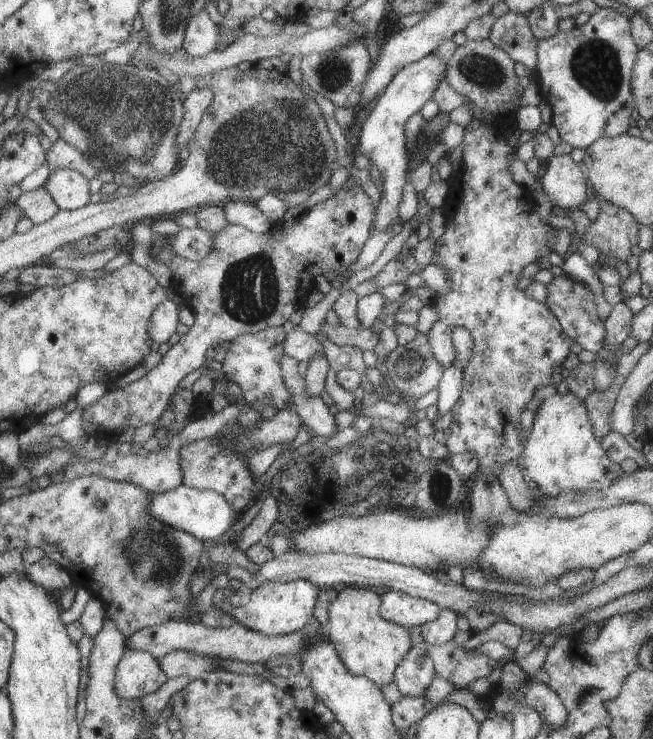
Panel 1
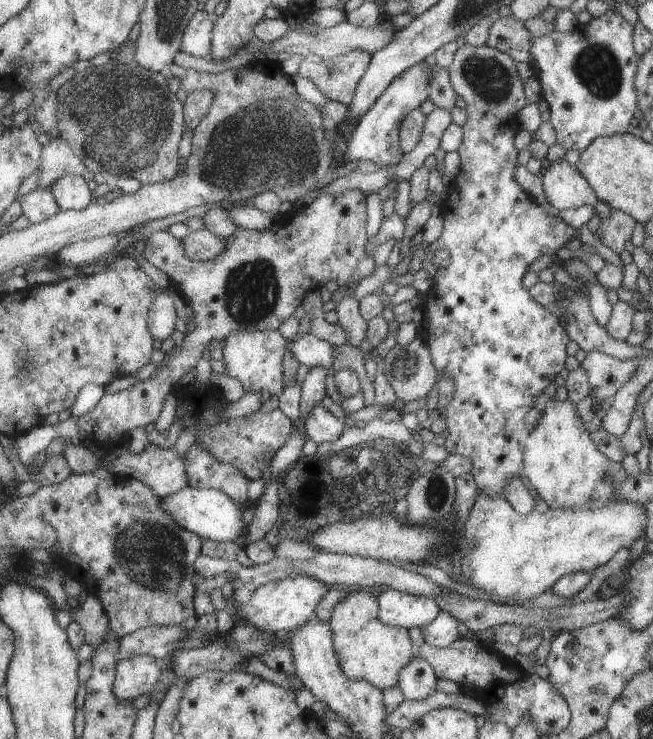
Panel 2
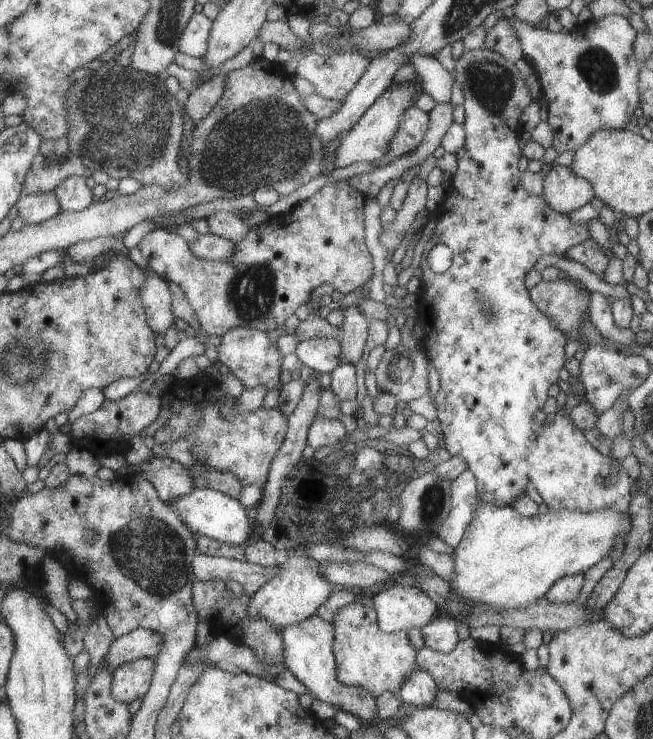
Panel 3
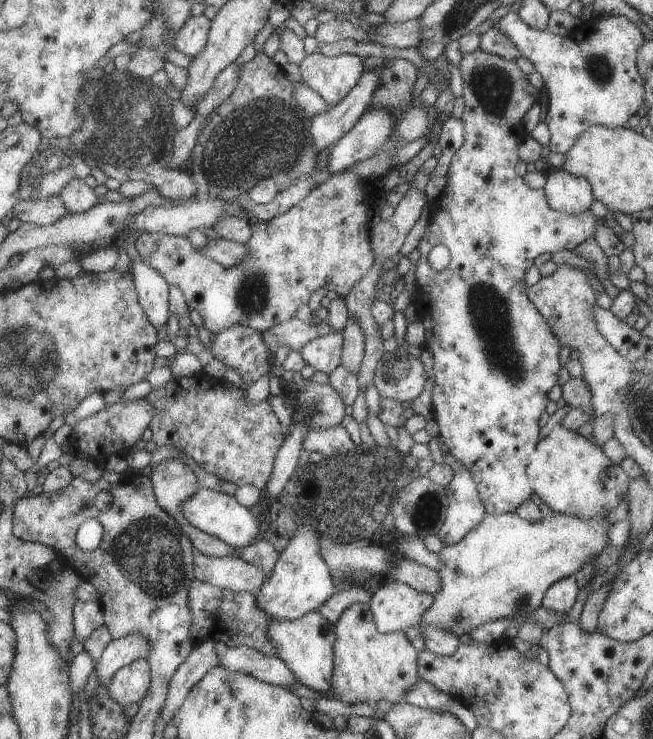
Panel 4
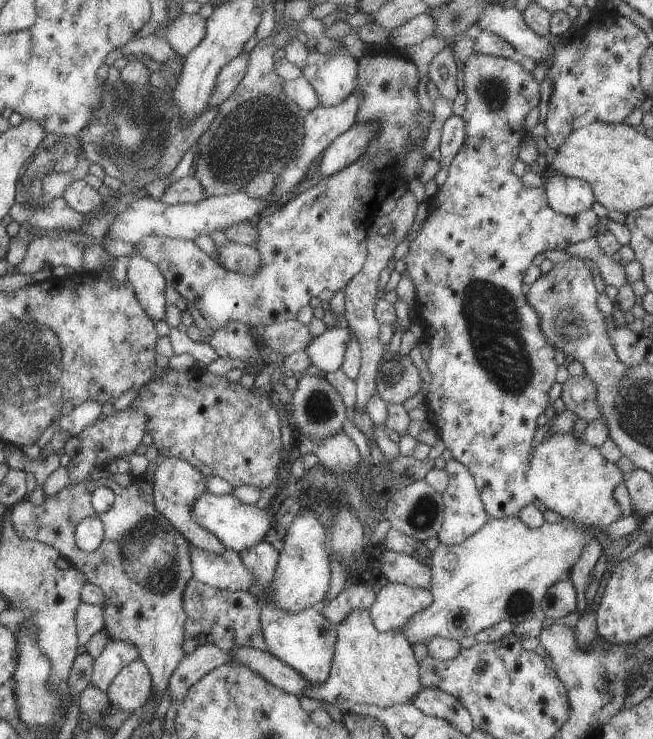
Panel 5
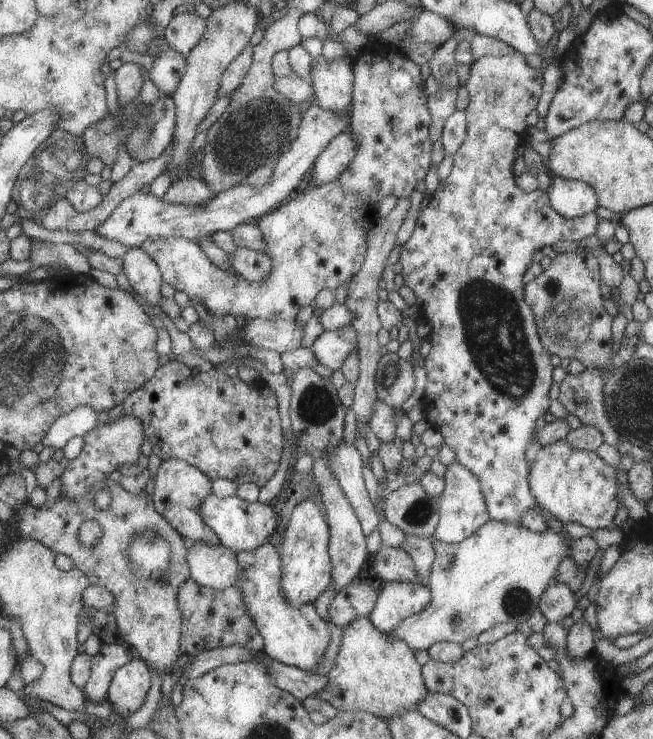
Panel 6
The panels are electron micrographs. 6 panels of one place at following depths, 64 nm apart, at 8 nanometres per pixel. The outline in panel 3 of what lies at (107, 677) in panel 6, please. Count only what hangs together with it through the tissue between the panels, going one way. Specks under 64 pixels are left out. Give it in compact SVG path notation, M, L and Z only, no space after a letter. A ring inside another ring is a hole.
M136 628L114 638L103 656L103 665L111 672L121 663L141 657L153 658L162 648L162 638L151 629Z

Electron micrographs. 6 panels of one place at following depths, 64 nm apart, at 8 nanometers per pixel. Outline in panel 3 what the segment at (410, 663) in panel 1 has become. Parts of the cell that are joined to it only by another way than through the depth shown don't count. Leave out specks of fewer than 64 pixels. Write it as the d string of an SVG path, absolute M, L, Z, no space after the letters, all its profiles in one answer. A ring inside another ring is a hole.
M415 664L408 677L403 679L402 686L398 691L400 704L427 707L430 706L430 702L436 697L438 686L431 678L429 671Z

